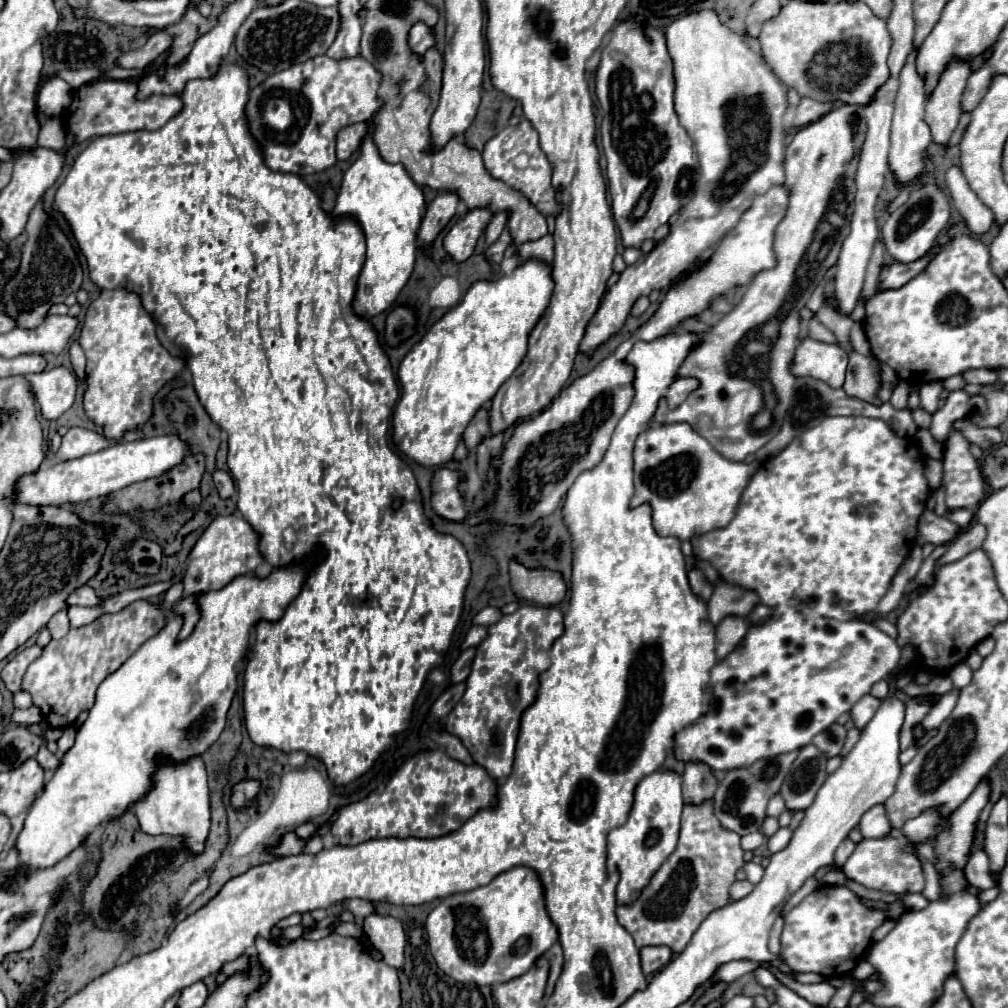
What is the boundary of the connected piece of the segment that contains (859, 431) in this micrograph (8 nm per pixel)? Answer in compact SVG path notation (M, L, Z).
M834 416L834 418L824 420L824 424L818 424L816 428L810 428L808 432L802 432L800 436L796 436L796 440L792 440L782 452L778 452L776 456L772 456L758 468L758 472L748 482L744 496L740 498L740 512L736 512L736 520L732 520L732 524L728 524L728 528L716 528L716 532L706 532L704 536L692 538L690 542L694 548L694 556L698 560L710 562L722 574L722 578L726 582L758 592L760 602L774 608L774 614L780 614L782 606L800 606L808 598L836 594L840 598L838 606L828 606L828 612L824 616L848 620L852 616L860 616L860 614L876 610L876 606L878 606L880 598L886 594L896 570L900 568L900 564L904 562L904 558L908 556L908 552L914 546L916 524L918 524L920 514L926 508L928 494L930 494L930 488L928 488L928 482L924 476L924 460L922 460L922 456L918 460L916 442L896 436L896 432L892 432L892 428L888 428L888 424L884 424L884 420L878 420L878 418Z

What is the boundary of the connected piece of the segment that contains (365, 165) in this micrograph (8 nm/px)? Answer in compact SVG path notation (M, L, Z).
M372 136L364 138L360 156L346 170L342 188L336 200L334 216L352 218L360 224L366 236L366 262L360 272L352 308L360 318L374 318L394 304L400 290L408 282L416 260L416 234L422 224L424 196L420 186L408 176L402 164L380 160Z

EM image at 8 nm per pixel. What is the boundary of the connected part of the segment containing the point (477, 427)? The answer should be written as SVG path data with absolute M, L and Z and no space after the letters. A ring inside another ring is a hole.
M480 408L464 432L466 446L474 448L482 440L482 436L486 436L486 434L490 434L490 414L486 408Z

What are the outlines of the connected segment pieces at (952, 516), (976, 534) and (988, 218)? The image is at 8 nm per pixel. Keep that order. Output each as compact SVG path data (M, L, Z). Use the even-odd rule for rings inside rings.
M962 508L962 510L948 510L948 512L946 512L946 518L948 518L950 522L958 524L960 528L966 528L966 526L972 522L972 518L974 518L974 510L970 510L970 508Z
M974 520L968 526L968 530L960 530L960 534L950 544L946 544L946 552L938 558L938 564L950 564L964 558L966 554L978 550L984 540L986 540L986 528L984 524Z
M954 166L946 172L946 186L948 186L954 206L962 214L968 230L974 234L986 232L990 228L990 224L994 222L994 212L986 204L982 204L980 198L970 190L960 168Z

